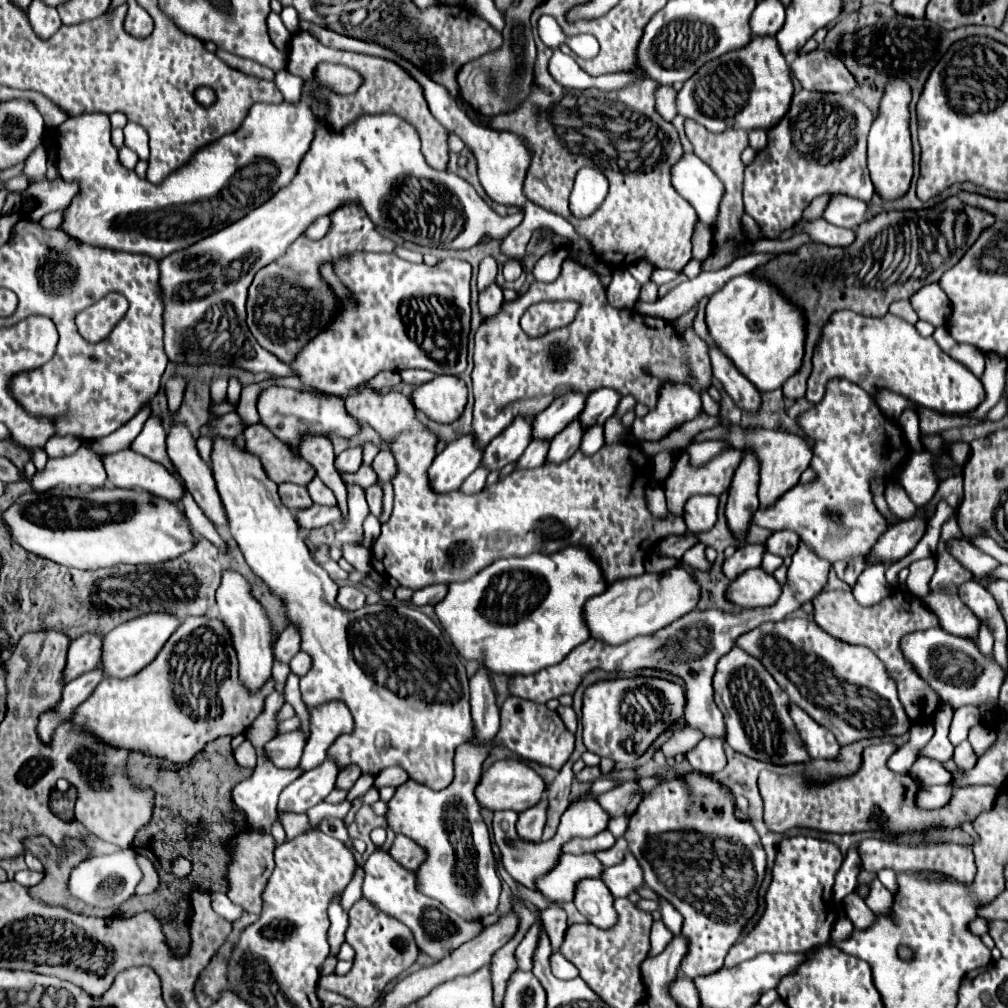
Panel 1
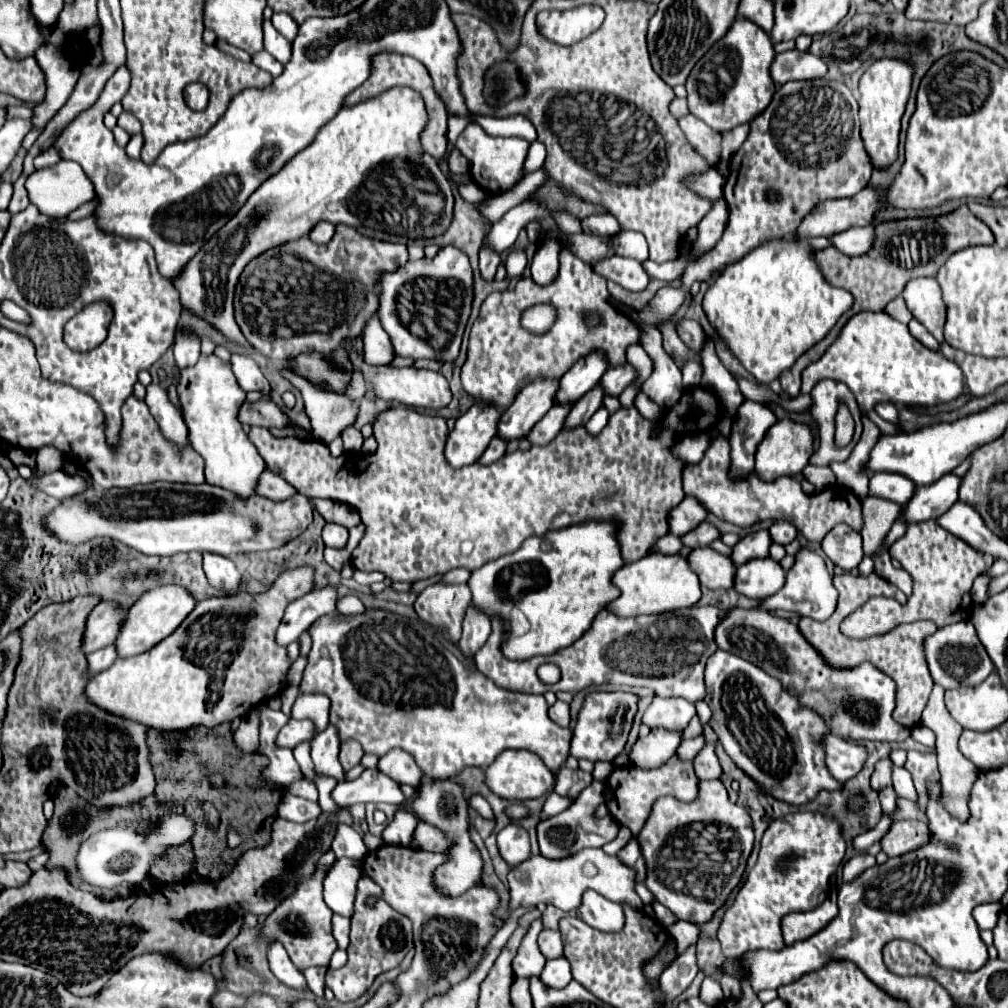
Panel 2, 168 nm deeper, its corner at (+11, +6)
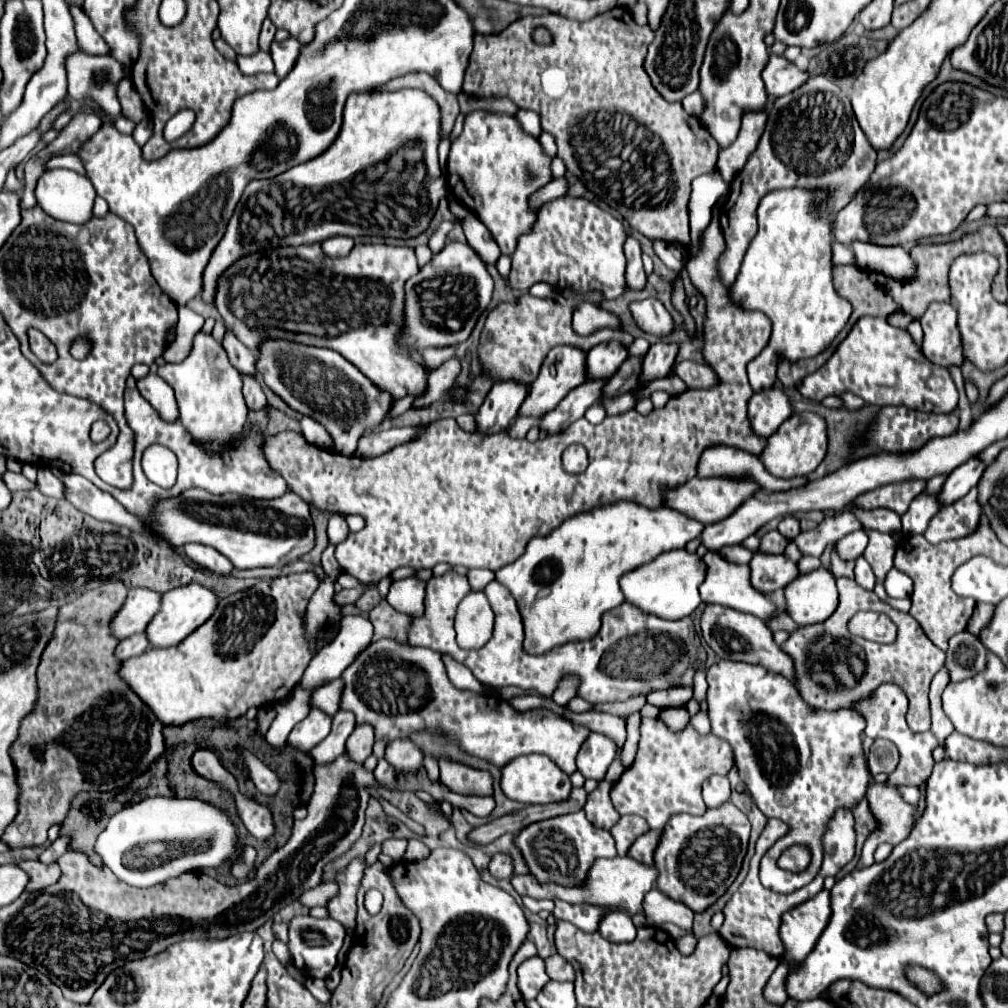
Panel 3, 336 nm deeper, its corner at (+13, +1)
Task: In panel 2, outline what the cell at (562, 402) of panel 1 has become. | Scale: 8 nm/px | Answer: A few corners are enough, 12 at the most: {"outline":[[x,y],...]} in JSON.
{"outline":[[601,352],[567,370],[555,404],[573,404],[599,384],[607,370]]}

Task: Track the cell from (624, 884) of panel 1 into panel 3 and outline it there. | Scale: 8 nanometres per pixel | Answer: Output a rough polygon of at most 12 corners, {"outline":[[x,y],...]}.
{"outline":[[647,831],[629,849],[629,857],[653,865],[661,831]]}

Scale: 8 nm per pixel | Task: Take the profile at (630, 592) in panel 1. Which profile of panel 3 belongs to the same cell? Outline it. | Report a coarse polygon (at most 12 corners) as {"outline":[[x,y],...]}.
{"outline":[[685,549],[621,577],[625,601],[663,619],[691,615],[705,563]]}

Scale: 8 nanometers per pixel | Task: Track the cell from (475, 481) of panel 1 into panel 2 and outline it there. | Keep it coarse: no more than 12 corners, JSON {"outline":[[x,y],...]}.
{"outline":[[493,438],[477,462],[493,464],[505,454],[507,442]]}

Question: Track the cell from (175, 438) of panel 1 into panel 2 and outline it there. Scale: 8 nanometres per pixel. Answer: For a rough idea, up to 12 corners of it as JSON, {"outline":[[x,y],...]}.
{"outline":[[159,384],[145,398],[161,434],[187,446],[187,426]]}

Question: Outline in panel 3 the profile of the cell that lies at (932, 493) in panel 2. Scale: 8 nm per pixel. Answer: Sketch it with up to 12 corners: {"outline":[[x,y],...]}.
{"outline":[[969,459],[951,471],[941,489],[943,505],[961,499],[979,483],[987,465]]}

